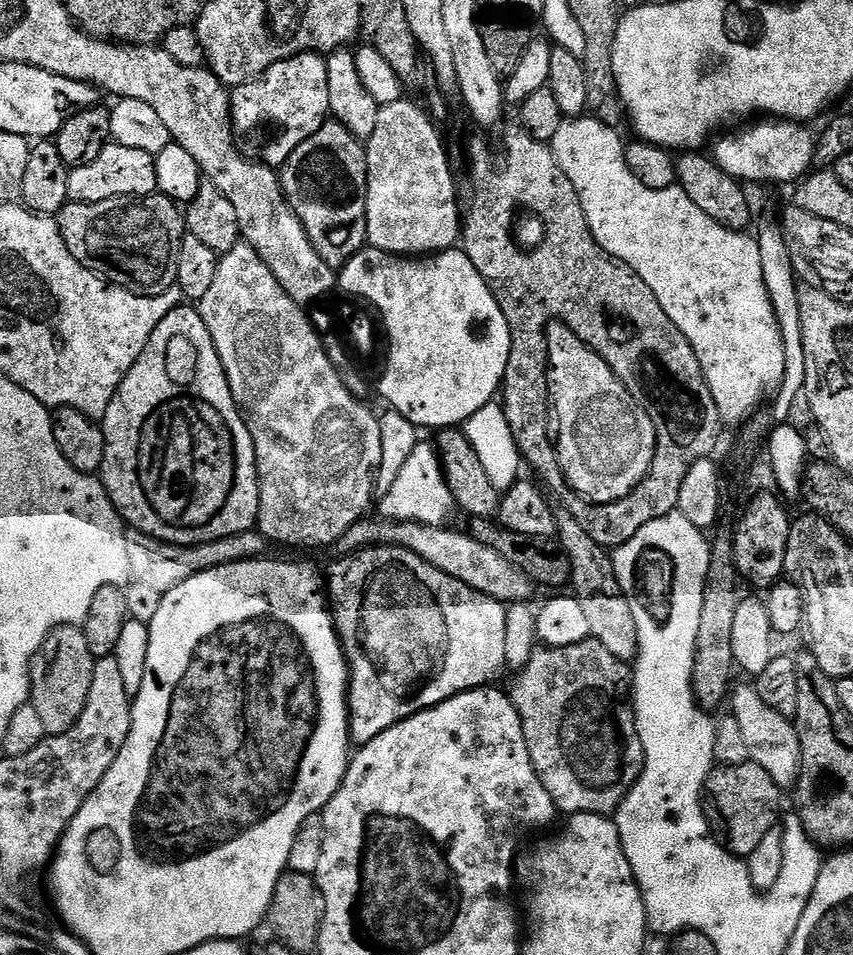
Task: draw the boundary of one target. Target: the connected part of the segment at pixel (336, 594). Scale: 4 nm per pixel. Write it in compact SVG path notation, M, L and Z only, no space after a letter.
M373 546L362 552L353 552L345 555L328 572L326 576L326 596L330 601L330 615L336 628L336 634L342 641L344 659L354 660L354 666L348 666L350 679L348 681L348 735L351 743L356 746L369 744L378 734L382 734L390 726L402 722L415 712L424 712L428 708L446 702L460 692L471 692L474 688L482 688L493 683L492 680L505 667L502 656L502 638L506 627L505 605L498 600L491 600L481 592L476 592L470 586L442 574L434 566L430 566L418 554L405 548L391 546Z

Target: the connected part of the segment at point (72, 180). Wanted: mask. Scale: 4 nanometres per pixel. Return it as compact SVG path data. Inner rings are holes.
M110 142L90 162L68 173L68 199L74 204L97 204L107 200L123 200L153 195L157 191L155 178L155 155L144 150Z

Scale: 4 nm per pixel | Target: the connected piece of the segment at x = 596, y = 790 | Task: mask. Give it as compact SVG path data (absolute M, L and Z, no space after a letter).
M589 638L574 646L537 647L515 678L517 678L516 685L513 686L512 692L510 691L510 699L516 708L516 713L520 716L520 729L524 732L524 744L528 748L528 757L546 790L546 794L556 803L557 809L564 814L585 812L595 816L608 816L615 813L620 803L624 801L624 795L632 788L634 781L639 778L643 763L643 748L636 733L636 713L632 711L630 703L629 665L623 660L614 658L597 640Z

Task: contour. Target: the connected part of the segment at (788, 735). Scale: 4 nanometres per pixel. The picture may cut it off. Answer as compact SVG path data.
M733 687L730 692L730 704L732 710L730 716L736 720L738 730L741 732L741 742L751 754L751 759L760 764L774 778L774 782L781 786L792 786L796 783L798 775L798 757L800 744L796 741L796 725L791 719L788 720L783 711L770 707L762 702L755 687Z

